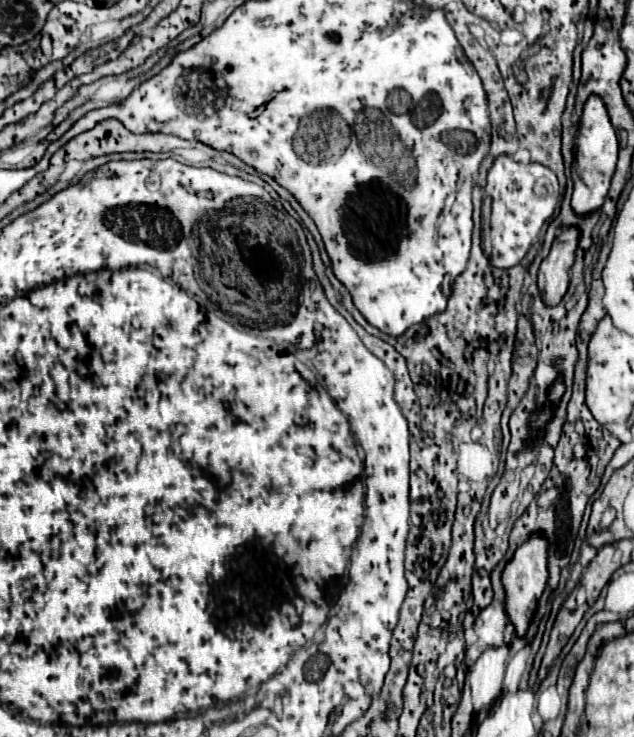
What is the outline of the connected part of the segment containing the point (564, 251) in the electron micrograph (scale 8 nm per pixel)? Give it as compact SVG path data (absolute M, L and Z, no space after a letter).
M564 230L552 244L550 254L542 260L538 270L538 288L544 304L556 306L566 294L570 282L570 268L574 264L574 252L578 246L578 230Z

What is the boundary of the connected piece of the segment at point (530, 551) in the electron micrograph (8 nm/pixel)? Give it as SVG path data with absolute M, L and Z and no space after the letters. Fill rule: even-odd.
M536 534L530 540L526 540L522 546L518 546L514 558L506 564L506 568L502 572L502 584L504 584L504 592L506 592L504 608L506 608L508 620L514 626L518 638L524 638L526 628L534 616L538 598L542 596L542 592L546 588L546 578L548 578L546 562L548 562L548 540L540 534Z

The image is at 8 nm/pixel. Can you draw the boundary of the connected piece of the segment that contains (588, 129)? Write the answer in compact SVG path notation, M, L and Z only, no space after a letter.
M590 96L584 114L580 120L580 132L574 146L574 194L572 194L572 210L578 216L588 216L592 212L598 212L604 204L604 198L610 188L612 174L616 170L616 158L618 158L618 140L616 132L608 120L608 112L604 108L604 102L598 96Z

